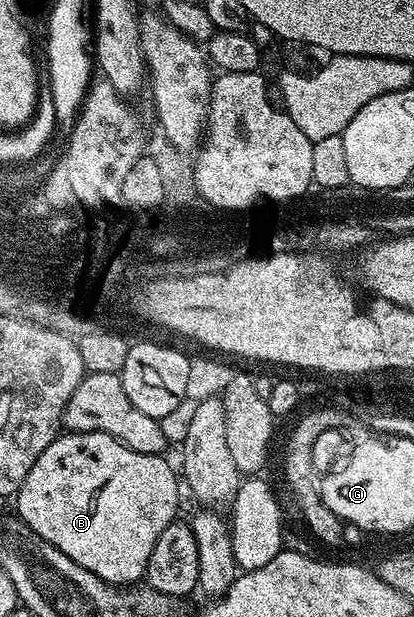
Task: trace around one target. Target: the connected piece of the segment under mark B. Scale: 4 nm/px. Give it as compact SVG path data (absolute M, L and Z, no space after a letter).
M100 431L60 434L49 449L37 457L33 469L29 469L29 477L25 477L19 486L18 518L28 523L42 539L49 541L49 545L61 549L65 557L77 561L77 565L89 569L89 573L101 577L106 583L138 584L135 582L144 578L149 553L153 553L157 537L161 537L167 526L177 519L175 510L179 507L181 483L176 468L174 471L165 460L163 455L137 453Z

